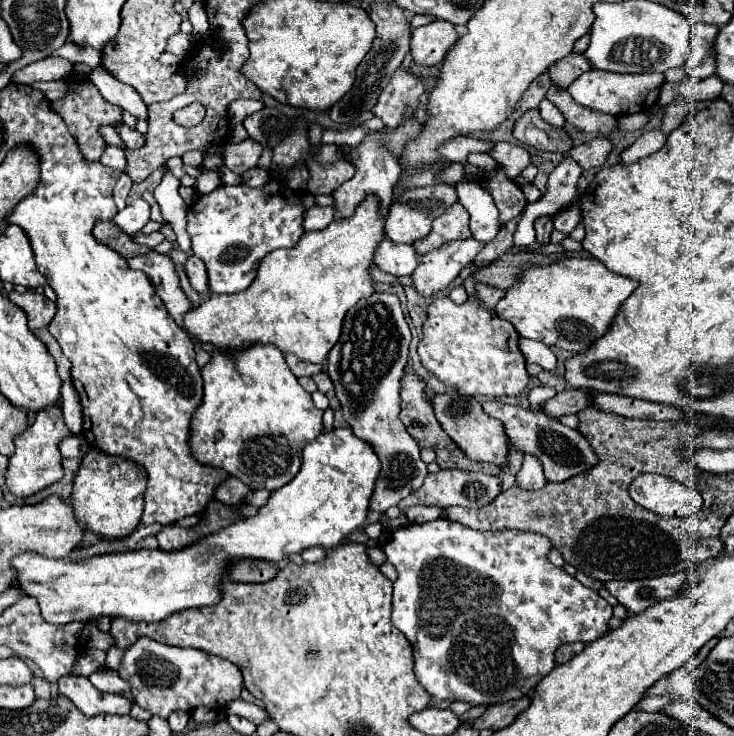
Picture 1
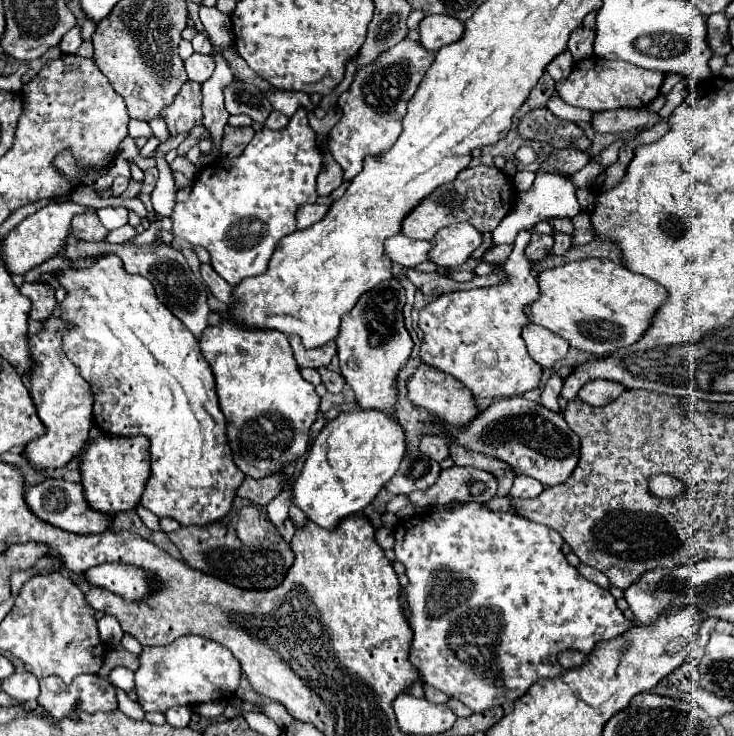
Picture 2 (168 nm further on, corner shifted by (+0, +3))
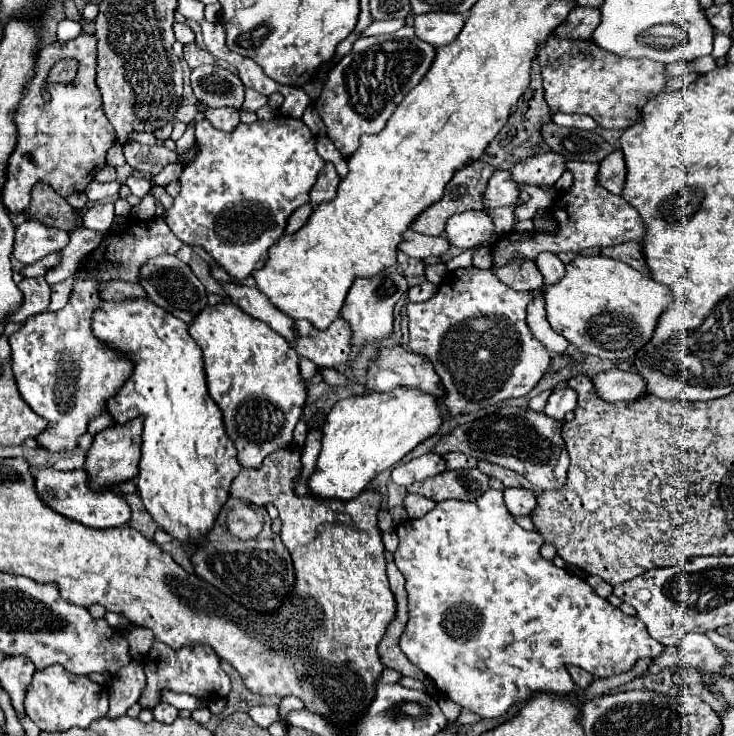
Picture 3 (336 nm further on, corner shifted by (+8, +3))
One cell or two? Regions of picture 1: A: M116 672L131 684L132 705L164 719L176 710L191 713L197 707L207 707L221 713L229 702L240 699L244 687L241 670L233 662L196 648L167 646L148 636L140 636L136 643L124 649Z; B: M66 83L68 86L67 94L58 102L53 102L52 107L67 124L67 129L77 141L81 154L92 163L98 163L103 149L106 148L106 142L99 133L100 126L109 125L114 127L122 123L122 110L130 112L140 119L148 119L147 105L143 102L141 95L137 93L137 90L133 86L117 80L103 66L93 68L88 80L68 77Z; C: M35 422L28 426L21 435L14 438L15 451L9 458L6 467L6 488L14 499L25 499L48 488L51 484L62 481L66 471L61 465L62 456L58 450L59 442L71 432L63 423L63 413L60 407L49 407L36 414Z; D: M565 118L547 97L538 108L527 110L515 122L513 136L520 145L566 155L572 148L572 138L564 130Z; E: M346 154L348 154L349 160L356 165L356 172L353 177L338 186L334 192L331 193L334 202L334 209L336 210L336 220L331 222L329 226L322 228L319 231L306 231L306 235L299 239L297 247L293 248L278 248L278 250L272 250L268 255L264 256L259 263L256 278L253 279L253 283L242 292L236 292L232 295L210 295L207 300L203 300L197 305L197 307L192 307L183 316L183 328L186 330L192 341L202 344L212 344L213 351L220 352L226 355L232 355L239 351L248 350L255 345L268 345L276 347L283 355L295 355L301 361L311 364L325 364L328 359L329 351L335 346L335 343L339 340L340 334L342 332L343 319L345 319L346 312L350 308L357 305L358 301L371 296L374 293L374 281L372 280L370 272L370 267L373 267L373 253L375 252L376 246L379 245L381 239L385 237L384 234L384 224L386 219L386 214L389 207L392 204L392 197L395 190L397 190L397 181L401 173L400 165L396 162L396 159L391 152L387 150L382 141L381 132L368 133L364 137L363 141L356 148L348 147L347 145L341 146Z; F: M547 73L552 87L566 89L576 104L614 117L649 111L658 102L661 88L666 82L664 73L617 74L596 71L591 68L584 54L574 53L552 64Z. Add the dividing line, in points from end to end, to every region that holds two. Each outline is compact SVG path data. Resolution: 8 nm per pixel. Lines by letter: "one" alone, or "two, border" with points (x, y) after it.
A: one
B: two, border (88, 78), (109, 102), (118, 105), (122, 109)
C: one
D: two, border (538, 108), (540, 116), (545, 121), (557, 127), (562, 127)
E: two, border (385, 212), (379, 208), (378, 199), (369, 195), (351, 217), (336, 219)
F: two, border (591, 69), (577, 77), (566, 89)

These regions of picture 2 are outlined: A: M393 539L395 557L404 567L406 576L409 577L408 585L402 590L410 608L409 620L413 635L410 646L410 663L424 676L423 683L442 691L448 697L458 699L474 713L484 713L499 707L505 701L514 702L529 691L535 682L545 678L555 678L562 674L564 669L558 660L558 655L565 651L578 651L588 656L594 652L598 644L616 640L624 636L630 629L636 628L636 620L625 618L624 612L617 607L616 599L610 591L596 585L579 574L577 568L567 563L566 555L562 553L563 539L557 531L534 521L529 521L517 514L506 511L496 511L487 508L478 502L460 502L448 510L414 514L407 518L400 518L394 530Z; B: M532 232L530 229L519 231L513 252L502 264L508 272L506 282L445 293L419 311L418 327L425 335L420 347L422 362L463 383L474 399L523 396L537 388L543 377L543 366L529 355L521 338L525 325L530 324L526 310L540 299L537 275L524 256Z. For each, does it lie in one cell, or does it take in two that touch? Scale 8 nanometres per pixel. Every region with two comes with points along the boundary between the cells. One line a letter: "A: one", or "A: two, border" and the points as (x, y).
A: one
B: one

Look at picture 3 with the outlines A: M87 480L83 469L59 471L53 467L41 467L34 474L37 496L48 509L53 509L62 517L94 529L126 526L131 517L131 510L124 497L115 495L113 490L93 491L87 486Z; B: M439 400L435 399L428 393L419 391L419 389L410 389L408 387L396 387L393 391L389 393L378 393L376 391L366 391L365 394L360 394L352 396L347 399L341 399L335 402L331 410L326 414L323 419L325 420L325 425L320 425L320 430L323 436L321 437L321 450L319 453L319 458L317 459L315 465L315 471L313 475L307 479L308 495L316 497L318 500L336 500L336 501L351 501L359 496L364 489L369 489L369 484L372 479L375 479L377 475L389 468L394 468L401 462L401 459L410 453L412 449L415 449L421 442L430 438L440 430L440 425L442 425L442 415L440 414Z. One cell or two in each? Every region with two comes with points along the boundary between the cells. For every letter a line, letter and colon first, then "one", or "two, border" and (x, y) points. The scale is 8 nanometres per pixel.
A: one
B: one

